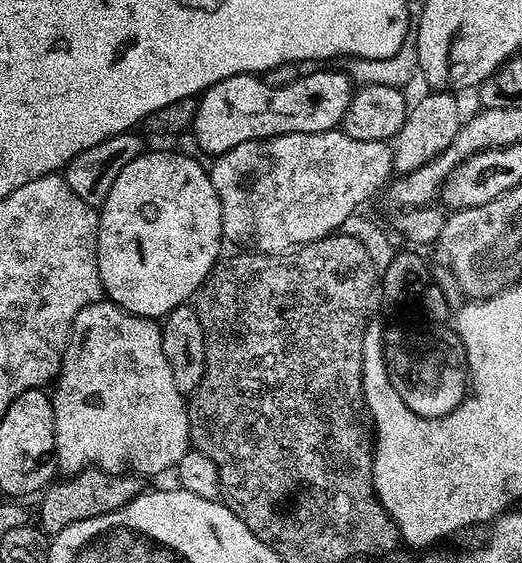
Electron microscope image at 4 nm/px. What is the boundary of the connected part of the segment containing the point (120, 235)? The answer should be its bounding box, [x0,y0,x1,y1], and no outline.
[97,150,225,318]

